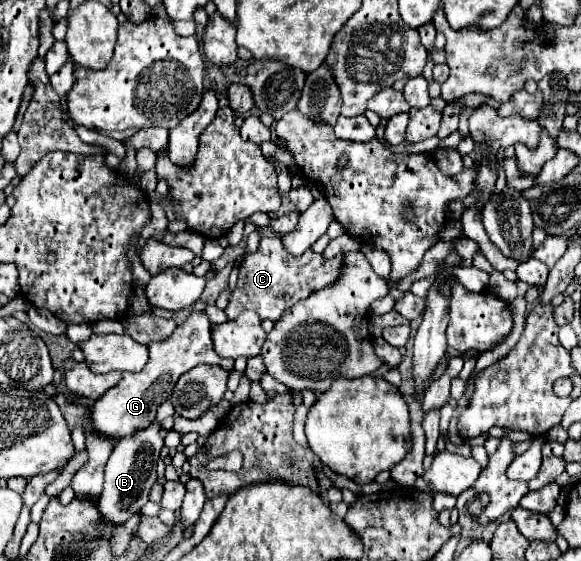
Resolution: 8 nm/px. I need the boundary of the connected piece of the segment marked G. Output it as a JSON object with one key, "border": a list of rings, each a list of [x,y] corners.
{"border":[[[194,311],[172,333],[170,339],[162,343],[150,343],[148,363],[140,373],[122,373],[122,379],[116,387],[108,389],[100,399],[96,399],[96,403],[88,405],[88,417],[92,421],[92,429],[114,441],[134,435],[136,431],[148,429],[156,421],[156,409],[170,397],[180,375],[202,363],[224,366],[226,362],[214,351],[212,323],[208,321],[206,313]]]}

